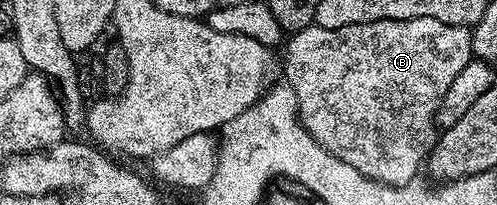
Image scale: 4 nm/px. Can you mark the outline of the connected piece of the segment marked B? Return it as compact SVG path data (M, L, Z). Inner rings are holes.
M412 18L411 20L381 20L380 22L368 22L367 24L353 24L352 26L340 26L339 28L325 28L319 24L310 24L304 30L293 33L285 41L286 48L286 76L285 79L296 90L296 102L298 103L298 119L301 120L308 134L324 150L328 150L340 162L348 162L348 166L356 166L360 174L364 174L369 180L375 180L381 184L390 184L393 188L401 184L411 183L419 171L423 171L430 151L434 149L434 143L438 141L440 132L436 127L438 107L448 91L448 86L456 79L456 74L468 66L468 62L474 56L472 46L472 32L469 27L461 28L448 22L440 22L436 18Z

